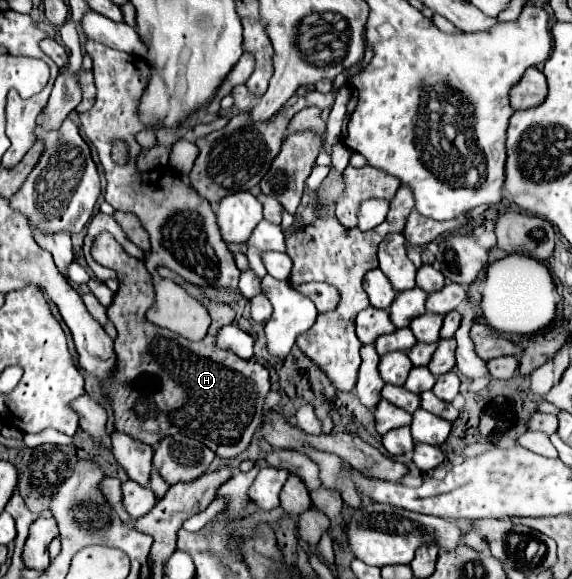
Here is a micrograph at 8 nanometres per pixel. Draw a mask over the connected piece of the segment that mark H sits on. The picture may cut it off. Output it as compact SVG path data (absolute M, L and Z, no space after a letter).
M101 233L95 239L91 254L99 264L115 269L116 273L119 273L119 291L115 293L113 303L107 309L107 317L111 323L115 323L115 329L119 333L115 339L117 369L113 373L113 379L107 381L107 397L109 397L109 403L115 413L115 429L129 433L131 437L137 437L137 439L149 443L151 447L155 447L167 435L181 433L181 435L193 435L197 441L209 445L209 449L213 449L215 455L225 457L225 459L243 453L249 447L251 437L255 435L255 431L259 429L259 425L265 419L265 399L271 391L271 383L269 383L269 371L261 363L257 363L253 359L245 361L245 359L237 357L233 351L219 349L215 345L219 329L223 325L233 323L235 311L227 303L209 301L199 287L185 281L167 267L159 267L157 270L161 277L172 279L183 287L192 297L207 307L207 311L213 319L209 333L203 341L199 341L199 343L187 341L187 339L179 337L177 333L163 331L161 327L147 321L145 313L153 307L155 291L153 291L151 275L147 273L143 261L129 257L109 233Z

